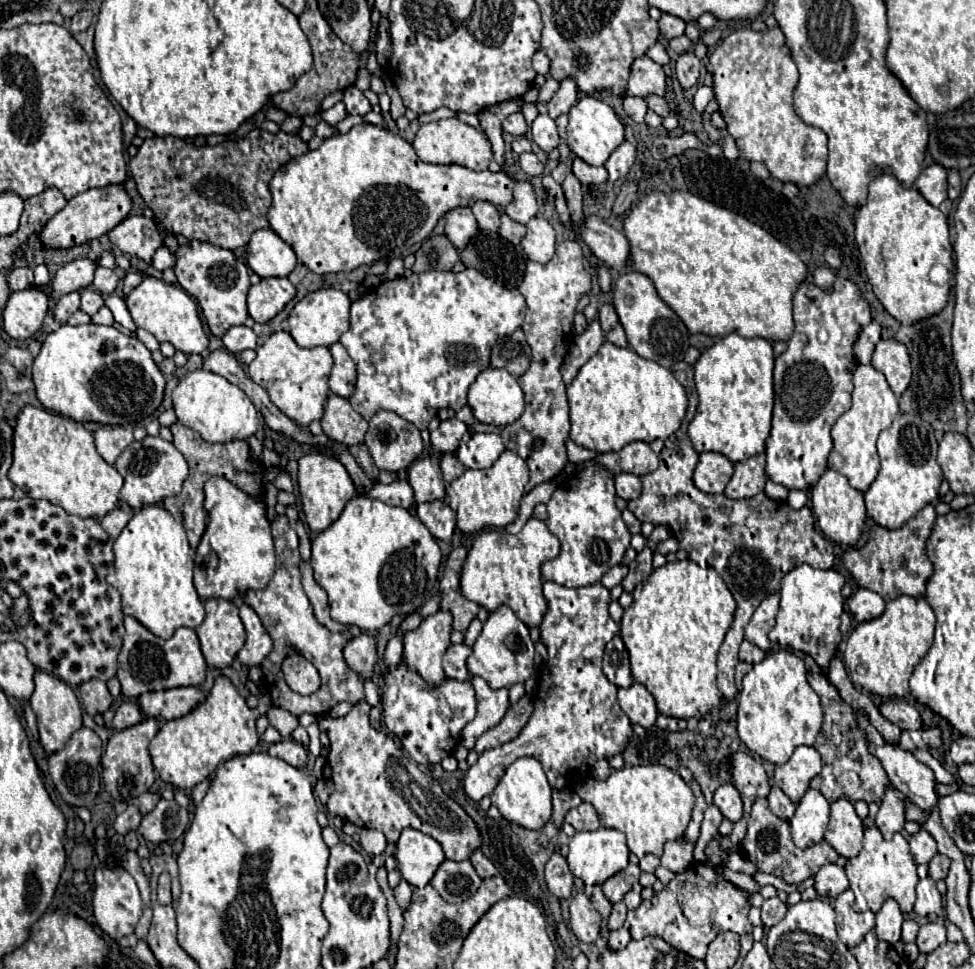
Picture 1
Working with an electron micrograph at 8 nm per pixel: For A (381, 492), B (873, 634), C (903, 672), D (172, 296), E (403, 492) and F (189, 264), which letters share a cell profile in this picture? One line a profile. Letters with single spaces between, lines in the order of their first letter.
A E
B C
D
F

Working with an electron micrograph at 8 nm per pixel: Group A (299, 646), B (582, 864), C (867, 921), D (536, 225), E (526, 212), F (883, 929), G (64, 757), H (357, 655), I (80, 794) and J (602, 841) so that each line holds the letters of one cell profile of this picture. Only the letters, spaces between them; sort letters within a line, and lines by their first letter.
A
B J
C
D
E
F
G I
H

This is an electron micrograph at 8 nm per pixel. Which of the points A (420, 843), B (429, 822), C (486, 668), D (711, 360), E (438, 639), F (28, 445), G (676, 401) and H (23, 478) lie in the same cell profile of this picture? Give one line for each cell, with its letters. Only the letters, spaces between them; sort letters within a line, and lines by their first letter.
A
B
C
D
E
F H
G

